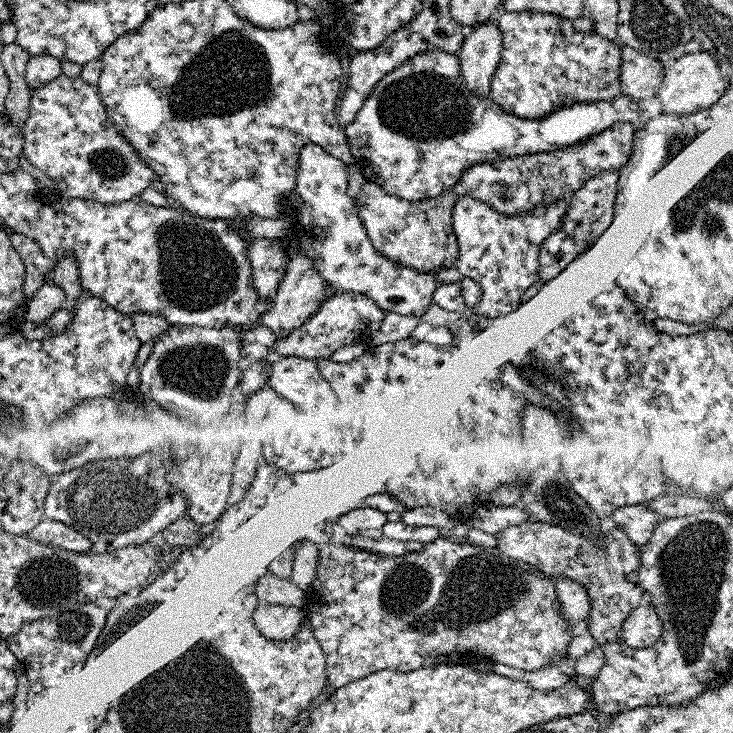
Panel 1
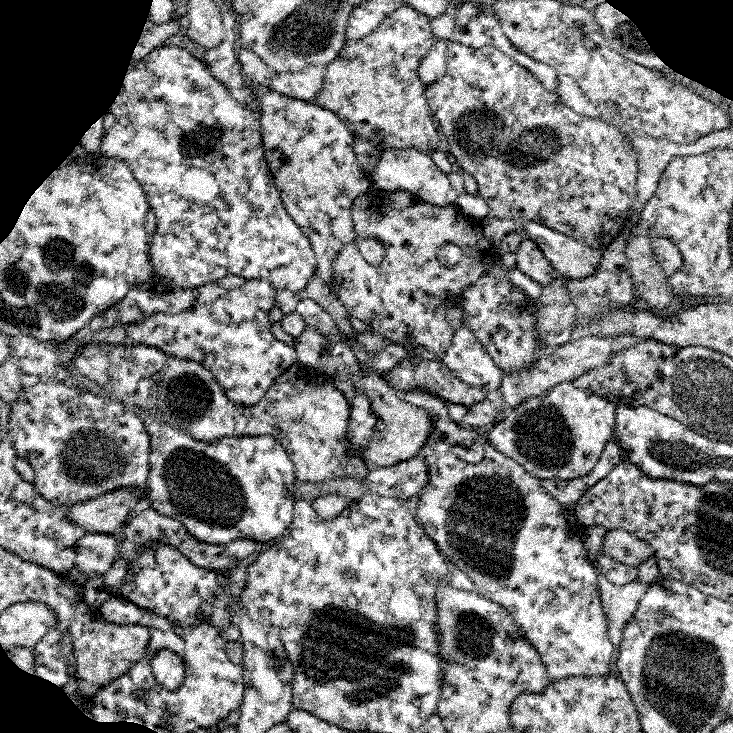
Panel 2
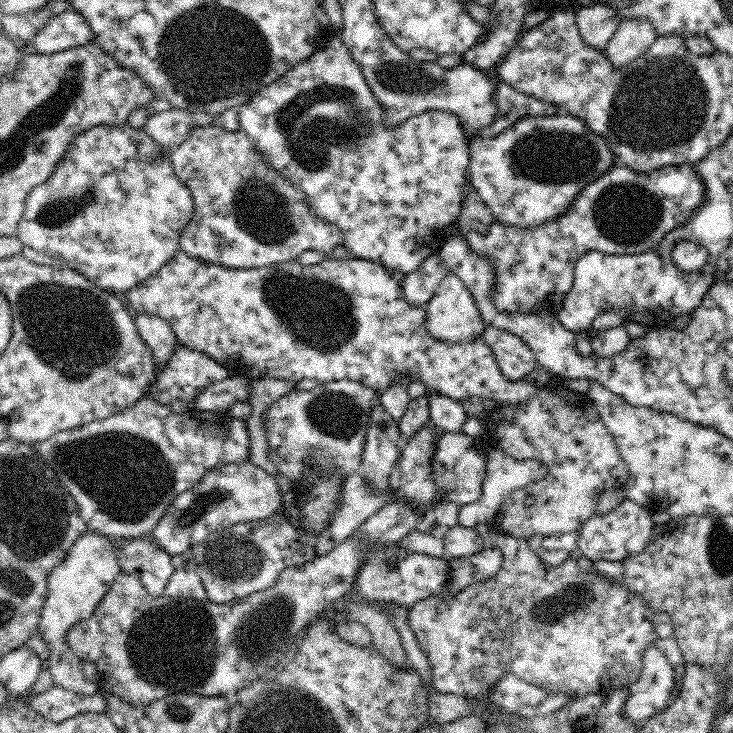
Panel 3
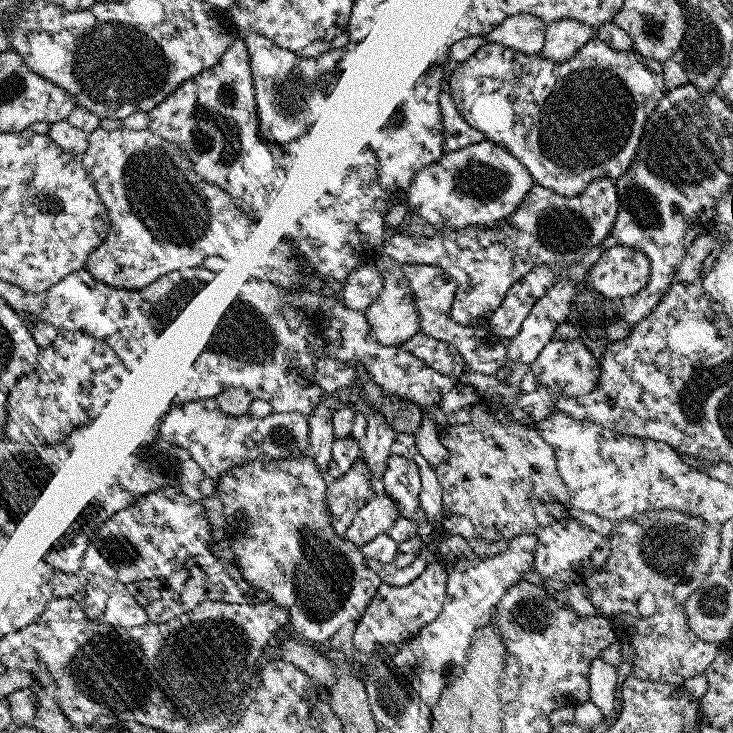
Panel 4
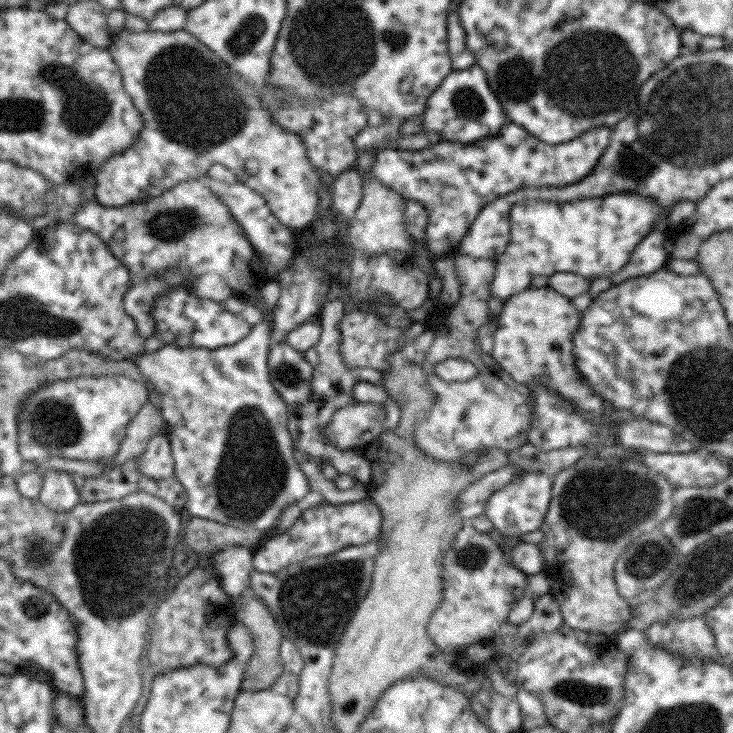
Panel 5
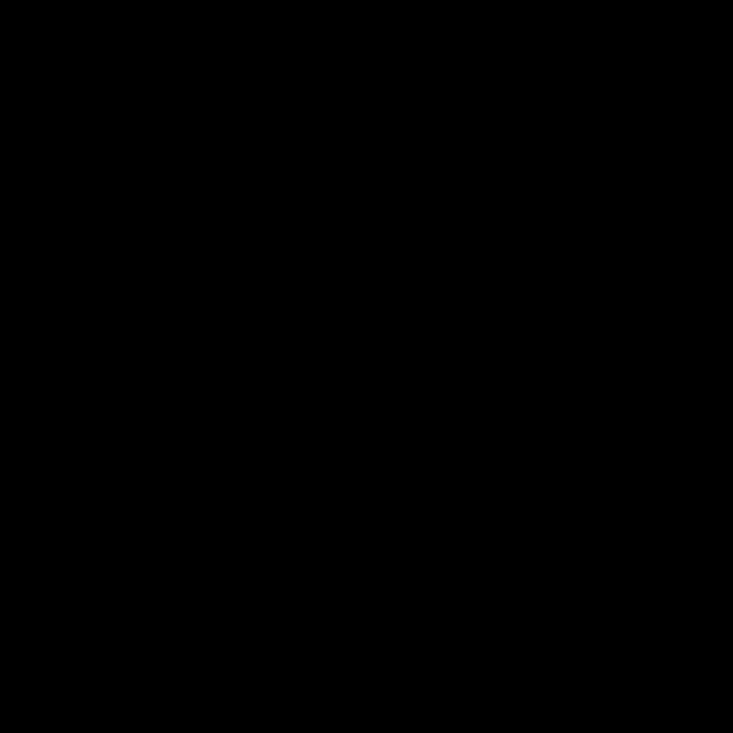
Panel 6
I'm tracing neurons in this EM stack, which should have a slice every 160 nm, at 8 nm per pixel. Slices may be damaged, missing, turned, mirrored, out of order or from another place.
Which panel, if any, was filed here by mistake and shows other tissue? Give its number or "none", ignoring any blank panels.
none

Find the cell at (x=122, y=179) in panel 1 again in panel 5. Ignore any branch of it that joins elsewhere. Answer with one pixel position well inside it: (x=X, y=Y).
(x=198, y=112)

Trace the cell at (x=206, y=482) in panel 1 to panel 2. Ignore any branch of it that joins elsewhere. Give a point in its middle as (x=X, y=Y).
(x=565, y=363)

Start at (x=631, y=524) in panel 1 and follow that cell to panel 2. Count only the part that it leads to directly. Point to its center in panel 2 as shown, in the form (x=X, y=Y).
(x=305, y=84)

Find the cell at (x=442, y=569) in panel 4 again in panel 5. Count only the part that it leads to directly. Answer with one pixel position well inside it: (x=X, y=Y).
(x=326, y=528)

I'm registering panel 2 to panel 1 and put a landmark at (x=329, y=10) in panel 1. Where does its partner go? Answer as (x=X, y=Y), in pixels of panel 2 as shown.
(x=220, y=625)

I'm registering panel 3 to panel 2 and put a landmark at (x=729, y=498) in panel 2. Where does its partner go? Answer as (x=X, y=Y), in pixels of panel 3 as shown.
(x=156, y=498)

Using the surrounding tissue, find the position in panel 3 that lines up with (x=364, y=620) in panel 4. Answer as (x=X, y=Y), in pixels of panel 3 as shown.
(x=414, y=594)

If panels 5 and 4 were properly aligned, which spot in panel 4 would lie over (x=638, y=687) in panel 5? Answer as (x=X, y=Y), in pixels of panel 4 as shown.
(x=732, y=726)

